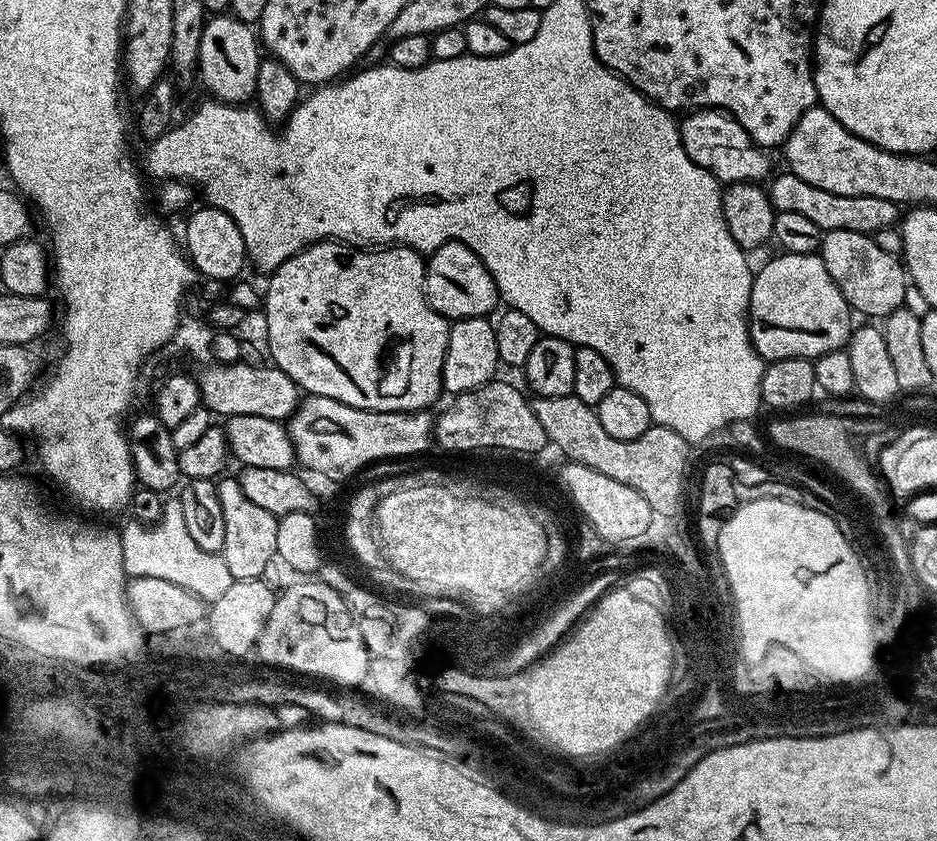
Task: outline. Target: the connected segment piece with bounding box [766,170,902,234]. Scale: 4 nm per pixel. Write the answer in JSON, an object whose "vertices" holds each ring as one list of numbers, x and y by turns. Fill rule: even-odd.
{"vertices":[[787,170,781,172,781,176,771,177,766,188,772,207,777,212,803,214,805,218,810,218,810,222,814,222,814,226,818,226,824,232,854,230,874,234,883,228,893,227,901,219,901,209,886,198,830,194,830,190,818,190,818,186,810,186,810,182,802,182,802,178,798,178,792,172]]}

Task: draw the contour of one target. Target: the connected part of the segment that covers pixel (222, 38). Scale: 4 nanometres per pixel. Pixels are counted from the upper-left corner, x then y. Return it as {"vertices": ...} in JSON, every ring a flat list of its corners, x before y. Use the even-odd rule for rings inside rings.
{"vertices":[[216,14,205,23,200,43,198,80,209,88,215,99,226,104,243,105,256,95,258,66,262,52,253,25,243,24,235,14]]}

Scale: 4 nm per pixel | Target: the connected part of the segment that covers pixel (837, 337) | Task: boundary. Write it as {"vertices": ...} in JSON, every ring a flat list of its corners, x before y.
{"vertices":[[784,252,761,266,752,278,746,316,752,319,750,343,761,361,802,358,815,361,817,356,844,348,854,331,854,313,842,290,830,278,826,262,815,252]]}

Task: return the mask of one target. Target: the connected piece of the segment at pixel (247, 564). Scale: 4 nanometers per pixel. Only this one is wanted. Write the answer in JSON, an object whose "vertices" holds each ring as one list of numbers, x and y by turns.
{"vertices":[[235,475,227,476,216,484,222,519,226,522,226,542,222,555,233,580,255,580,265,575,268,563,276,556,278,517,270,514,270,510,262,510,262,506,250,502,239,479]]}

